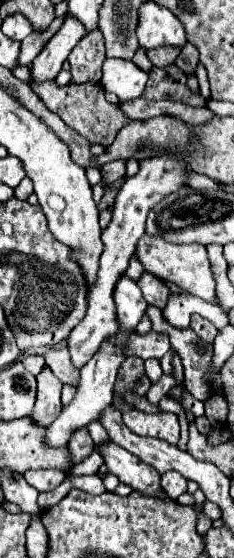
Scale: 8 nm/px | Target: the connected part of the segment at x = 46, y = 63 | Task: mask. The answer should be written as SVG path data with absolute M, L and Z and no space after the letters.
M68 16L66 22L62 24L62 28L56 32L56 36L52 36L50 44L46 44L44 50L32 62L34 82L36 84L44 84L44 82L54 80L58 76L58 72L62 70L62 64L66 62L66 58L72 52L72 48L84 36L86 36L84 24L78 22L74 16Z

